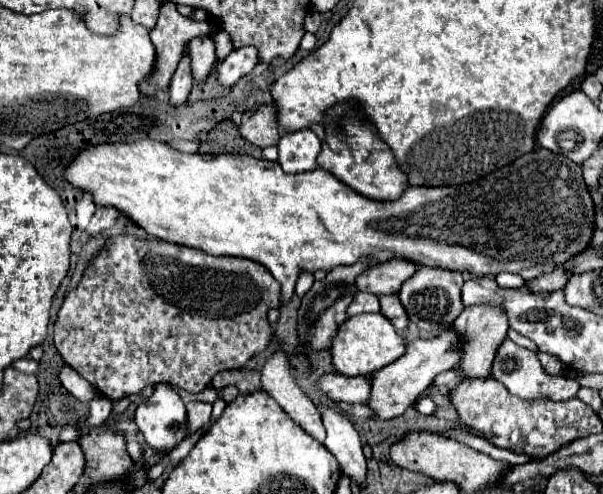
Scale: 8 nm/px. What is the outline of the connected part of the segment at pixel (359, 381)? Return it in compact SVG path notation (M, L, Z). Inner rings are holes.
M329 373L321 377L321 391L331 401L365 403L369 401L369 377L345 377L341 373Z

